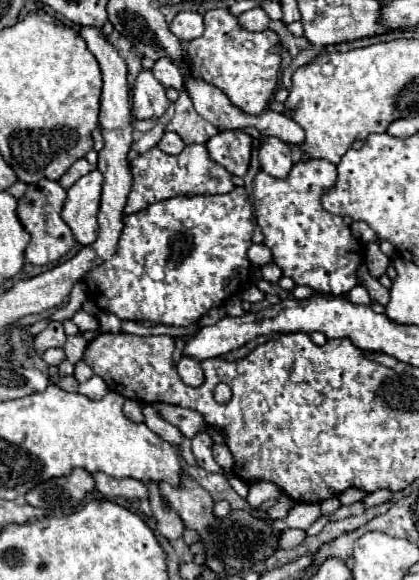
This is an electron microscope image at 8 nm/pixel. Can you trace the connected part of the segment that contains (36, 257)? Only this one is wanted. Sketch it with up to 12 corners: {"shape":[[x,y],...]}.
{"shape":[[27,185],[17,217],[31,235],[29,263],[49,265],[73,249],[61,219],[65,189]]}

